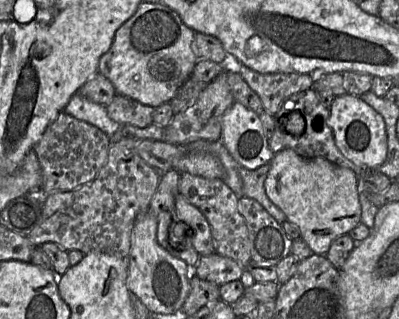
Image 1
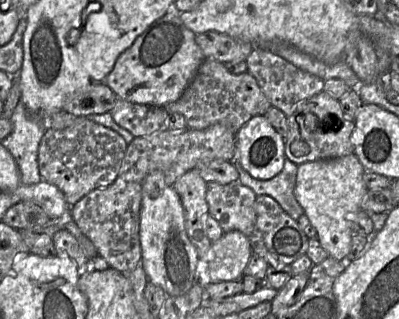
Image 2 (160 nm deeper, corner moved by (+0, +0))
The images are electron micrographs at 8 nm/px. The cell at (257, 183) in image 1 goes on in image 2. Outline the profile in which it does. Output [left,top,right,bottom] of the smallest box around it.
[233,158,304,220]

